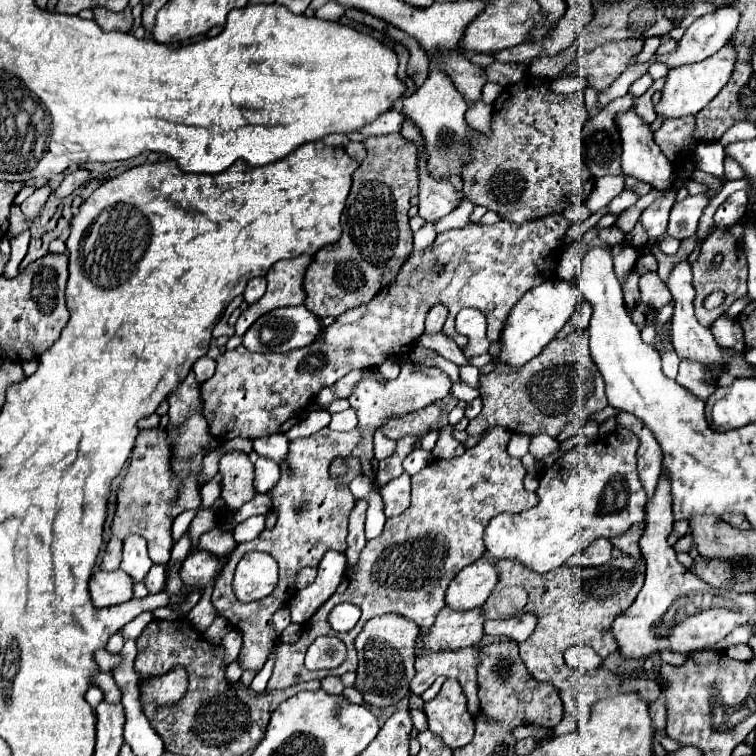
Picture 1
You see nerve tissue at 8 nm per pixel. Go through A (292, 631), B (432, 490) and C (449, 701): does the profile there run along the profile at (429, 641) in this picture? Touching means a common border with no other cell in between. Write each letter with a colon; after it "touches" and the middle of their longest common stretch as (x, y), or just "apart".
A: apart
B: touches (433, 623)
C: apart

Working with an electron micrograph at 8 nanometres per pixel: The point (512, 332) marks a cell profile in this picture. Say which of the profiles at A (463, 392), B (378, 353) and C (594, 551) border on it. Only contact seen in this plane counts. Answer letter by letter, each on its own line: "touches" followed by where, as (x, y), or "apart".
A: apart
B: touches (518, 301)
C: apart

